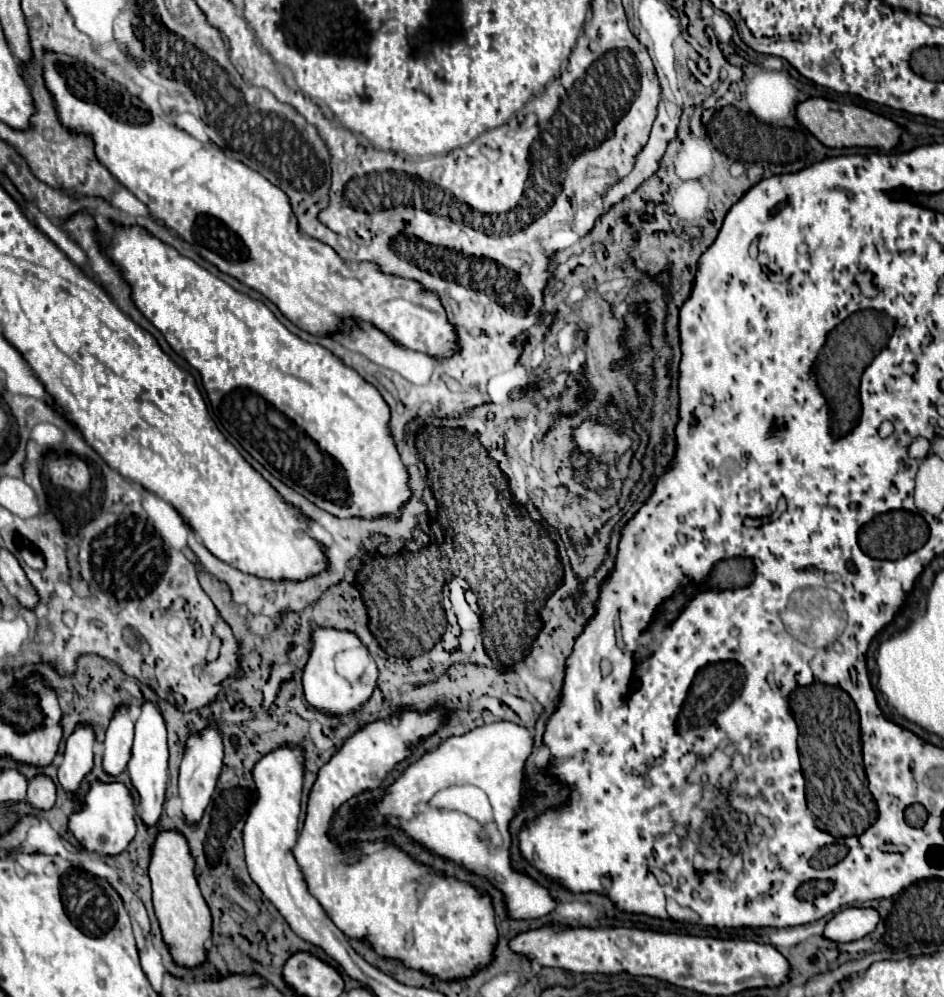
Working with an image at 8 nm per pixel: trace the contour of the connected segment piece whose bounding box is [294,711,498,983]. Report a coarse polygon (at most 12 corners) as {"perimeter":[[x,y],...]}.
{"perimeter":[[404,711],[312,787],[296,861],[348,937],[442,981],[494,959],[492,901],[394,843],[336,847],[342,801],[436,731]]}

